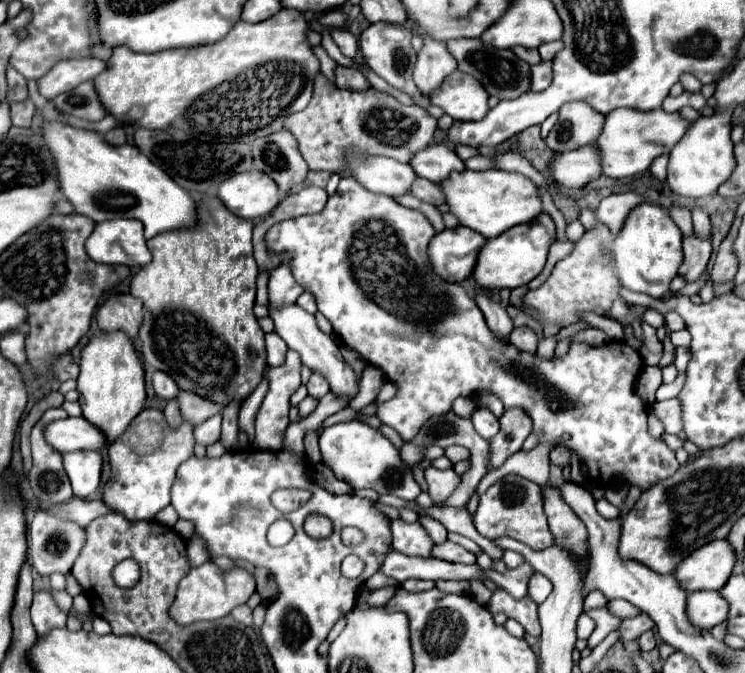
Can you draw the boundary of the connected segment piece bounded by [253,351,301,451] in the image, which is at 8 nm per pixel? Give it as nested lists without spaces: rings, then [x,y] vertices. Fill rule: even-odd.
[[[287,351],[287,359],[279,367],[267,367],[269,373],[269,391],[265,395],[265,401],[261,403],[261,409],[257,413],[257,423],[255,423],[255,441],[253,445],[257,449],[269,449],[269,451],[281,451],[283,449],[283,435],[289,425],[289,397],[291,393],[297,391],[301,385],[301,361],[295,351]]]

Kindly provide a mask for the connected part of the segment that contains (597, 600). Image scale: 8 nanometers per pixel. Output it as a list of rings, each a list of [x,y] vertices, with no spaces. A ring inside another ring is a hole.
[[[593,591],[593,593],[589,593],[589,595],[585,597],[583,603],[585,603],[585,605],[583,605],[583,611],[589,611],[589,609],[595,609],[595,607],[603,607],[603,605],[607,605],[607,599],[603,597],[603,593]]]

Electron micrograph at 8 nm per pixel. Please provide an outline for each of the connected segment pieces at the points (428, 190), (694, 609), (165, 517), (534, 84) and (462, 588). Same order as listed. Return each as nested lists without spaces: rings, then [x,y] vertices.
[[[417,177],[411,185],[411,195],[421,199],[421,201],[427,201],[427,203],[433,203],[433,205],[443,205],[443,195],[439,193],[437,185],[427,181],[427,179],[421,179]]]
[[[695,591],[687,597],[687,615],[699,629],[713,629],[727,619],[729,603],[717,591]]]
[[[169,505],[169,507],[165,507],[163,511],[159,511],[157,513],[157,517],[155,517],[159,523],[163,523],[163,525],[167,525],[167,527],[173,527],[175,523],[177,523],[177,513],[175,513],[175,509]]]
[[[541,61],[531,67],[531,89],[533,91],[543,91],[549,87],[551,77],[553,77],[553,65],[551,61]]]
[[[439,581],[437,587],[445,593],[469,593],[470,583],[467,581]]]

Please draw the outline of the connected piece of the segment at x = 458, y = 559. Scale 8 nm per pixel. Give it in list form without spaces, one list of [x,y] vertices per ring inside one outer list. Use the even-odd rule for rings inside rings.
[[[451,541],[433,545],[431,555],[435,559],[443,559],[443,561],[451,561],[451,563],[475,563],[475,555],[471,551],[467,551],[465,547],[457,545],[457,543],[451,543]]]

